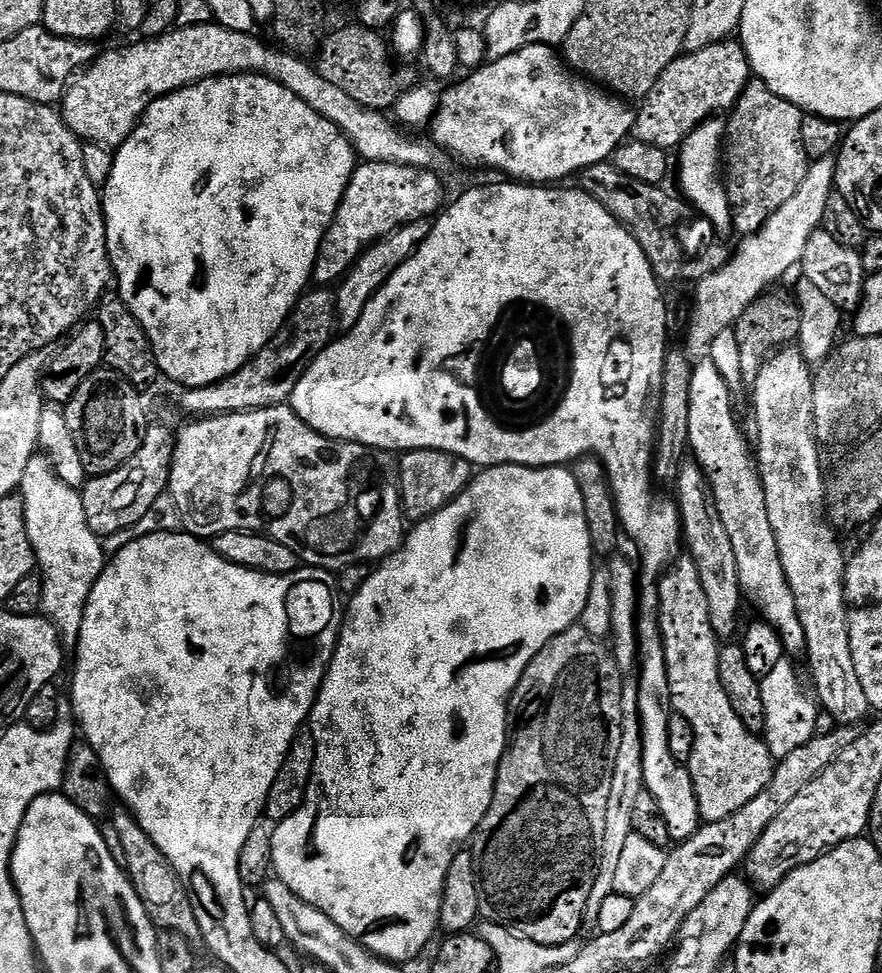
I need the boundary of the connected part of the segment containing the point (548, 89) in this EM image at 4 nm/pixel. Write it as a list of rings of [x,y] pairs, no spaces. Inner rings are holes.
[[[531,44],[514,54],[510,54],[501,60],[494,60],[485,63],[483,66],[469,71],[468,77],[461,84],[453,83],[448,93],[440,96],[440,106],[436,110],[436,115],[431,121],[431,139],[434,143],[444,148],[453,157],[461,156],[464,160],[469,160],[472,164],[485,164],[488,168],[497,168],[500,172],[505,172],[505,177],[515,178],[520,182],[531,182],[536,186],[544,186],[549,182],[564,182],[567,176],[583,173],[585,168],[611,161],[616,155],[616,148],[633,135],[636,126],[636,112],[631,108],[631,103],[625,102],[621,97],[589,82],[583,75],[577,74],[569,68],[563,55],[553,45]]]

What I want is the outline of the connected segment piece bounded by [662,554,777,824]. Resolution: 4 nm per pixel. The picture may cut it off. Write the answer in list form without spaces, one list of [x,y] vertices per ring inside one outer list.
[[[684,554],[677,559],[667,573],[666,581],[668,585],[663,585],[662,600],[666,605],[666,616],[668,612],[668,620],[672,623],[672,632],[676,635],[676,648],[680,651],[680,668],[684,671],[684,708],[692,715],[692,724],[696,727],[696,749],[692,752],[692,764],[690,763],[690,771],[692,779],[696,781],[696,797],[700,800],[700,815],[709,824],[718,822],[722,818],[730,818],[730,814],[734,814],[738,810],[742,810],[742,806],[746,806],[746,802],[754,802],[754,798],[758,798],[758,794],[762,794],[762,790],[766,790],[766,786],[772,781],[772,774],[776,770],[777,761],[773,759],[771,750],[763,739],[760,740],[747,728],[745,717],[739,708],[732,702],[732,695],[728,693],[728,687],[724,684],[724,678],[720,673],[720,654],[722,651],[722,640],[711,622],[711,610],[707,602],[706,590],[703,589],[702,578],[700,577],[699,566],[691,555]]]

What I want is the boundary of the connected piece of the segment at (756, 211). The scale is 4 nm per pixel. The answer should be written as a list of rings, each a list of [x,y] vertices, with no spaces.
[[[759,82],[749,83],[736,107],[731,109],[726,120],[726,187],[737,233],[759,231],[802,186],[810,165],[803,146],[804,117],[798,106]]]

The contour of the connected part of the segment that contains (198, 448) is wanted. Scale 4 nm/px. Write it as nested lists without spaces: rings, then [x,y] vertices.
[[[275,404],[269,408],[254,408],[246,412],[222,412],[208,414],[203,418],[192,418],[181,432],[175,433],[176,449],[172,455],[172,473],[168,479],[167,495],[174,498],[180,511],[183,527],[193,536],[215,538],[223,532],[258,532],[267,534],[273,540],[290,546],[300,554],[301,561],[313,568],[337,570],[347,564],[364,564],[367,560],[379,562],[395,552],[404,542],[406,517],[404,499],[400,496],[400,474],[393,453],[378,448],[368,448],[365,444],[355,444],[349,440],[332,440],[320,432],[315,432],[288,404]]]

